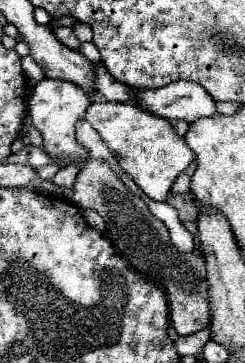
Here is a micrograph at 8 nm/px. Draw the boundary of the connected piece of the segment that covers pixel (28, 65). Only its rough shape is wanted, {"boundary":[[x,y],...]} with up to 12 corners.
{"boundary":[[33,56],[23,58],[27,80],[37,84],[45,78]]}

